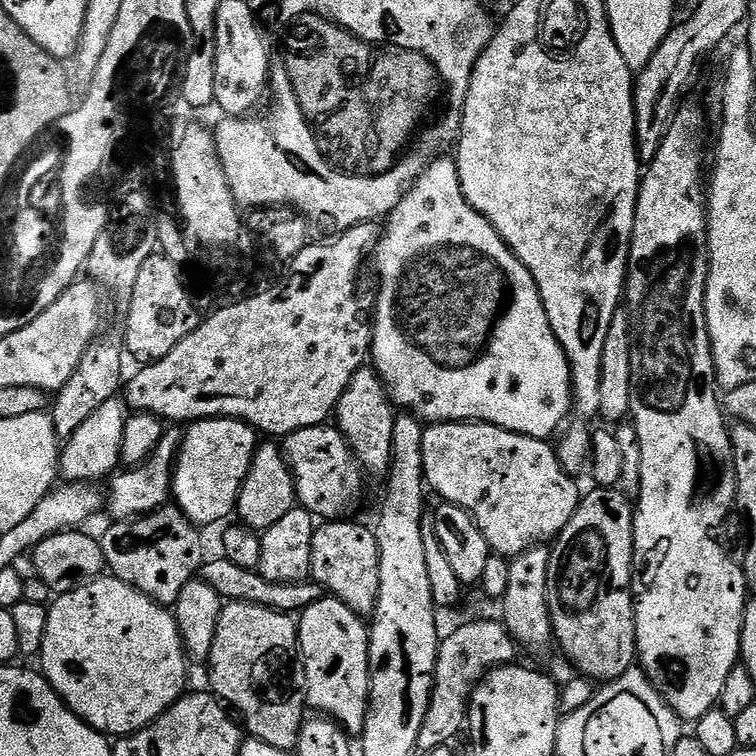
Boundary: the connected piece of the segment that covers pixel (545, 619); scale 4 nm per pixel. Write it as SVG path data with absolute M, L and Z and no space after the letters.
M537 546L520 556L511 557L510 560L510 583L506 585L506 594L502 599L502 623L521 649L544 648L554 640L548 605L548 571L551 557L552 553L547 547Z

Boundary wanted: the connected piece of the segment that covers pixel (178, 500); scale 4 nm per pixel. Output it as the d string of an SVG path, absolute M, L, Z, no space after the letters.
M227 418L197 420L187 428L172 473L174 504L191 524L216 524L236 512L240 488L258 447L258 433L245 420Z

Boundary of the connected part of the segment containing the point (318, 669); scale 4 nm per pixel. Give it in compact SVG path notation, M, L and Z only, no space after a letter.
M321 598L299 613L298 631L300 633L299 655L302 657L302 680L306 685L307 707L317 708L320 711L317 713L335 720L349 734L363 733L368 713L368 687L372 681L368 677L369 625L342 601L335 598Z

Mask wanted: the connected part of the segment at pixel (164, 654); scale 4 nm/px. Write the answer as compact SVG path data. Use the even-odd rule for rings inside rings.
M101 574L94 580L86 580L79 584L77 588L72 588L69 592L59 593L51 601L48 608L48 621L46 622L46 638L42 638L42 646L38 657L39 671L50 682L50 686L61 700L68 705L69 710L79 716L81 720L91 726L95 732L102 732L109 738L123 738L133 736L134 733L142 731L146 726L150 726L156 719L170 706L174 706L181 696L185 695L188 684L188 664L190 657L184 650L184 640L180 637L180 631L176 625L176 617L165 605L156 603L146 594L142 594L134 586L122 582L111 574Z

